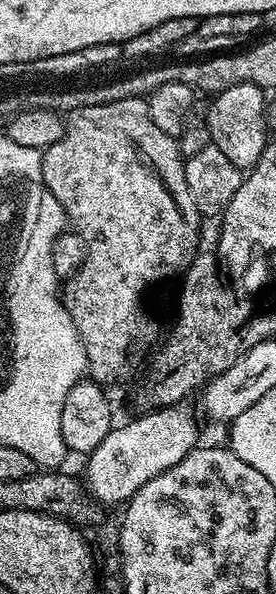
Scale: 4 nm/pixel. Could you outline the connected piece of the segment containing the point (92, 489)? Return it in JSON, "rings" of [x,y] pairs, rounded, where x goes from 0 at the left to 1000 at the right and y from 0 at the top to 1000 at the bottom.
{"rings":[[[649,678],[554,692],[518,694],[514,702],[402,721],[391,732],[312,771],[304,816],[330,837],[373,854],[438,852],[536,806],[565,806],[609,786],[638,786],[667,766],[692,763],[721,747],[717,715],[670,680]]]}

